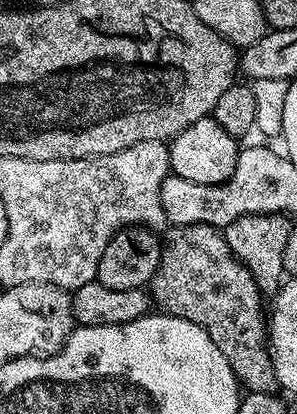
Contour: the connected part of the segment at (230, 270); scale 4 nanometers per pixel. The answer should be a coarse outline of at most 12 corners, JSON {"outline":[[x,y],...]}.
{"outline":[[213,225],[166,230],[149,282],[252,393],[275,393],[265,297]]}

